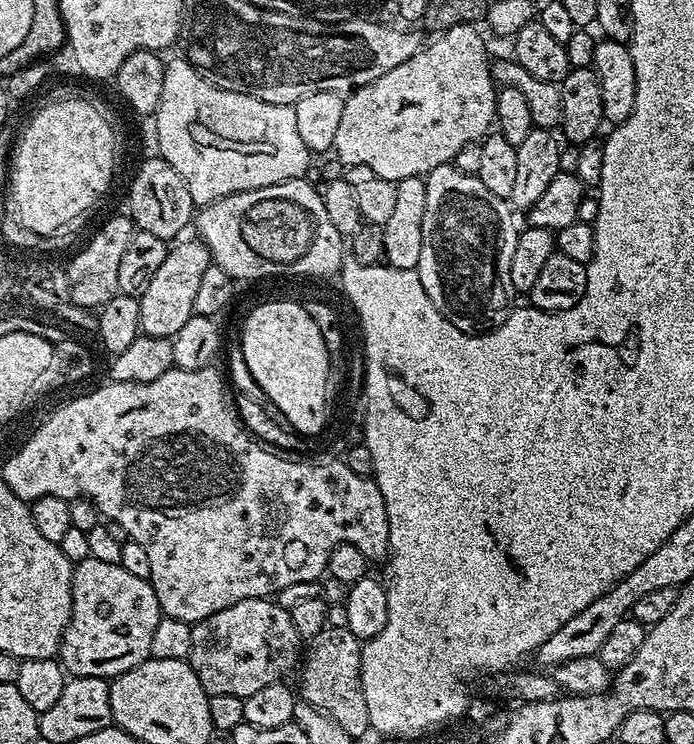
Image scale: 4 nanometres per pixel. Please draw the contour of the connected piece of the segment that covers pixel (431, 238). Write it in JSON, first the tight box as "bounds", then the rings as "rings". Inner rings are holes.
{"bounds":[414,163,518,334],"rings":[[[453,163],[443,164],[427,173],[424,185],[426,210],[422,214],[422,254],[414,271],[420,275],[430,302],[434,302],[437,310],[463,332],[479,334],[498,327],[514,304],[510,257],[514,255],[518,223],[512,217],[514,209],[511,203],[486,190],[476,175],[464,173]]]}

